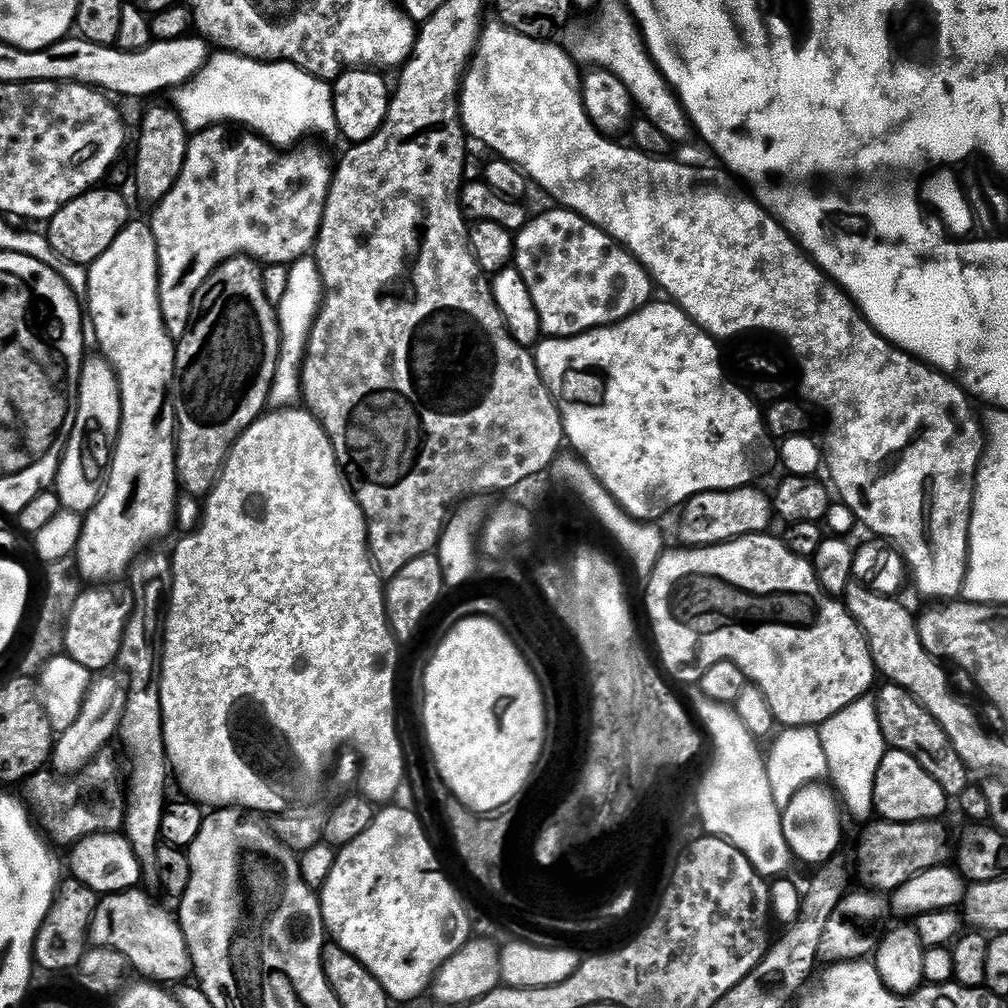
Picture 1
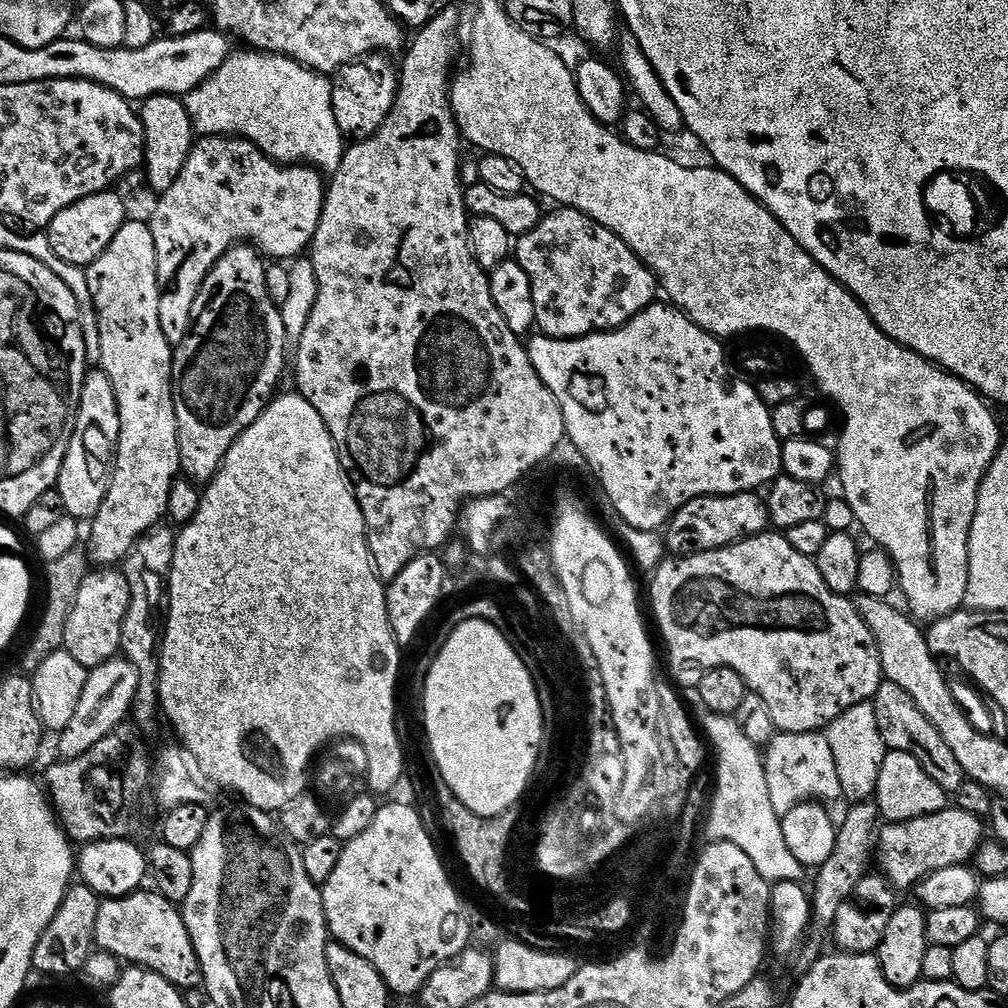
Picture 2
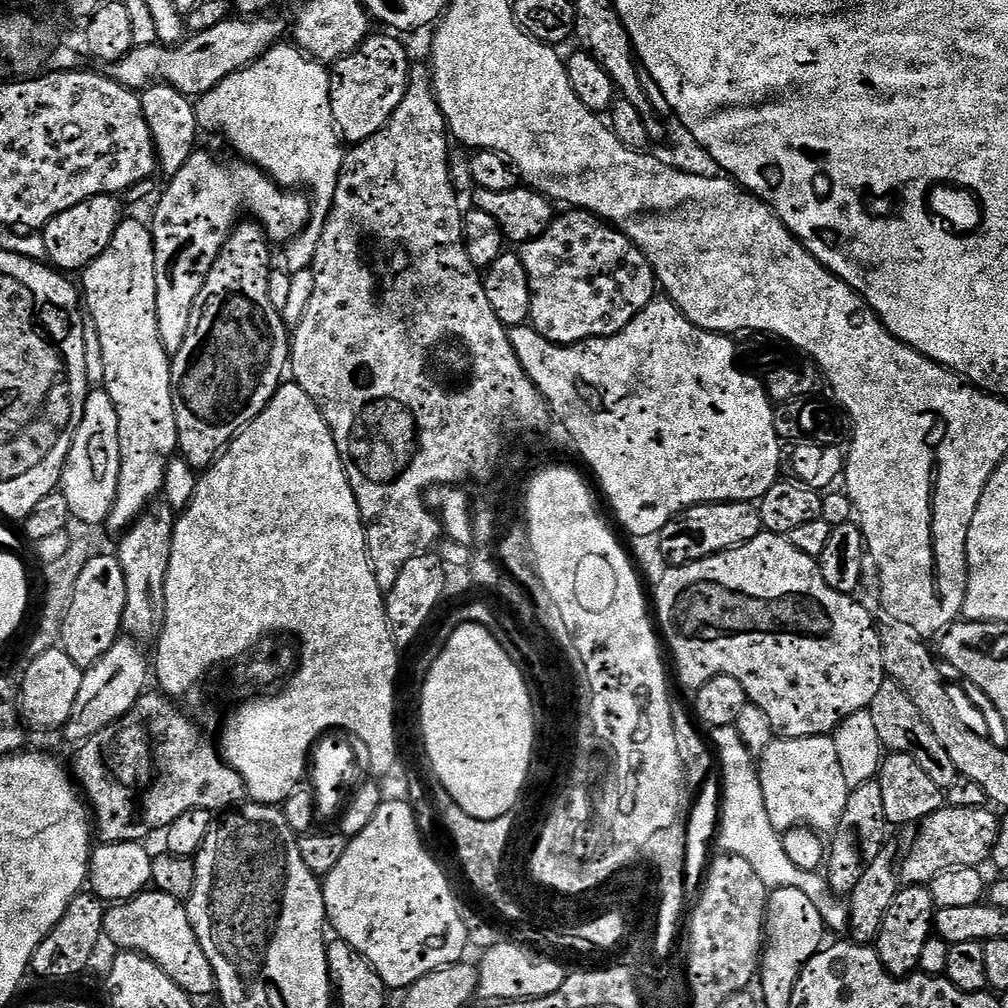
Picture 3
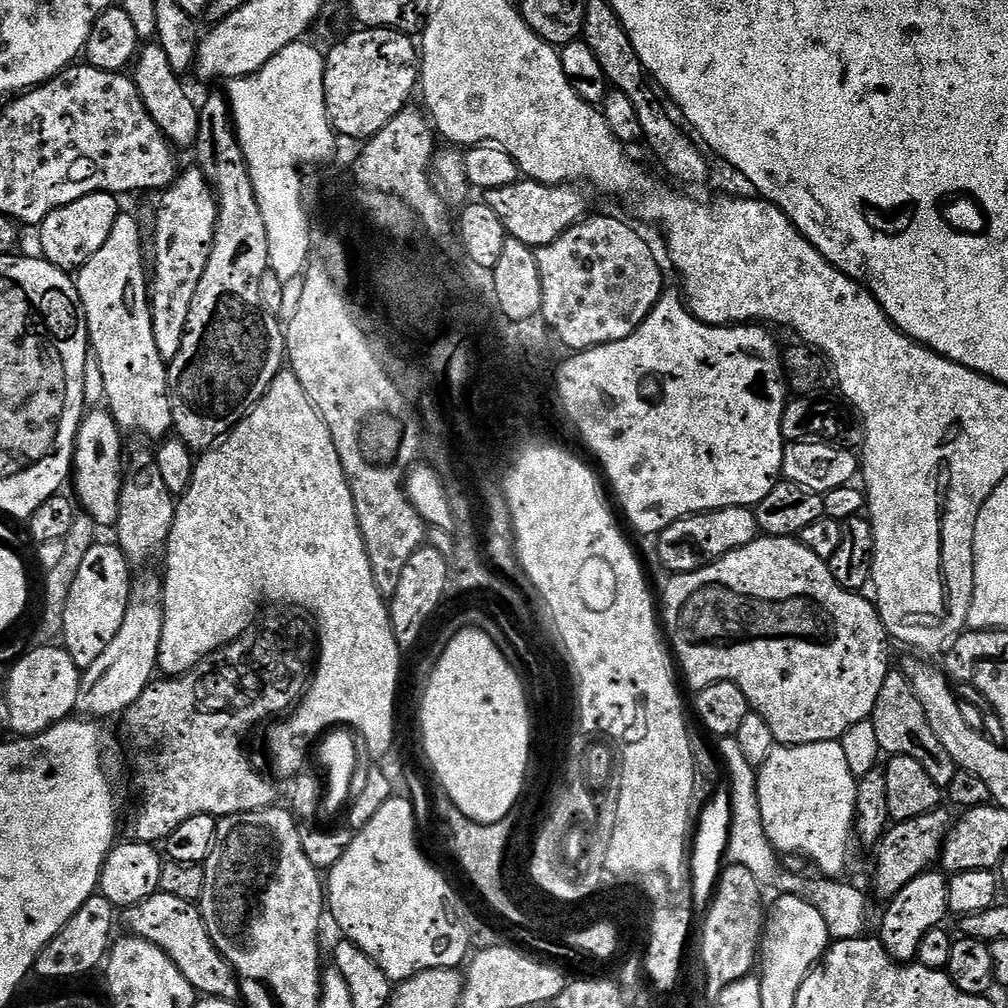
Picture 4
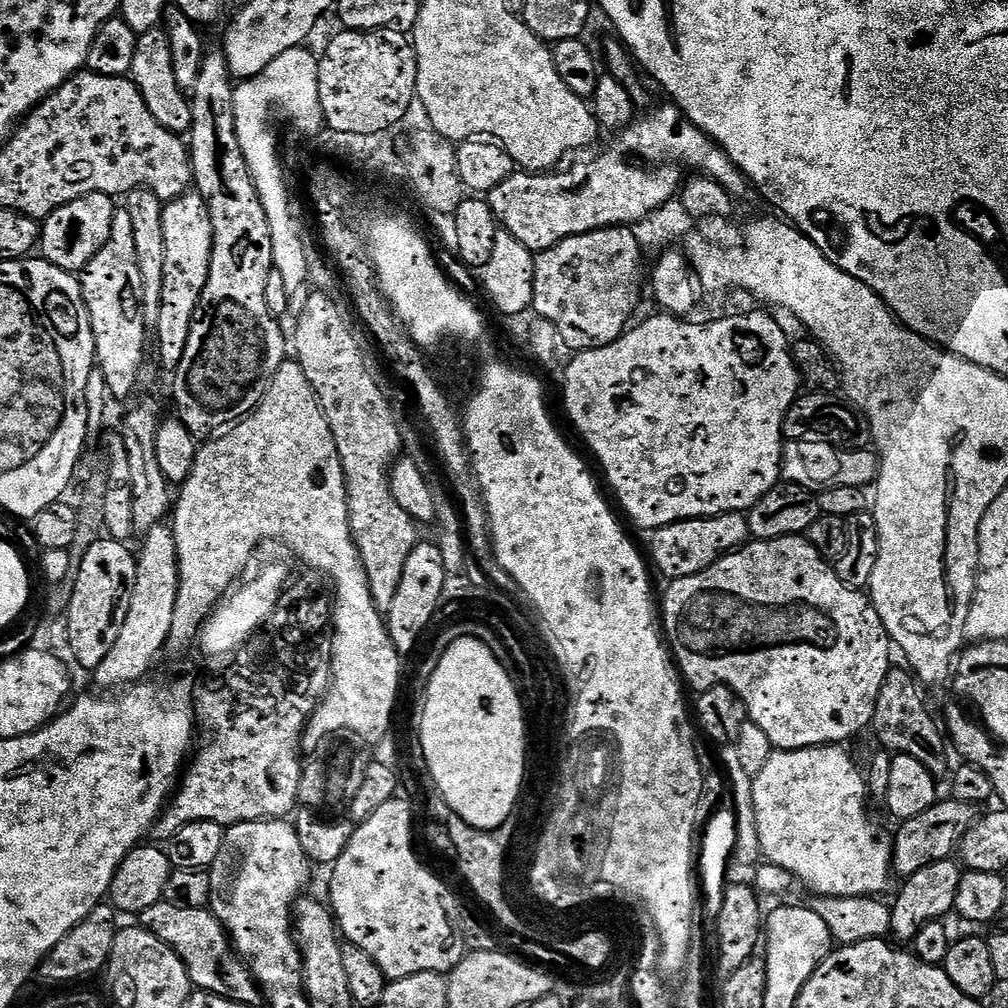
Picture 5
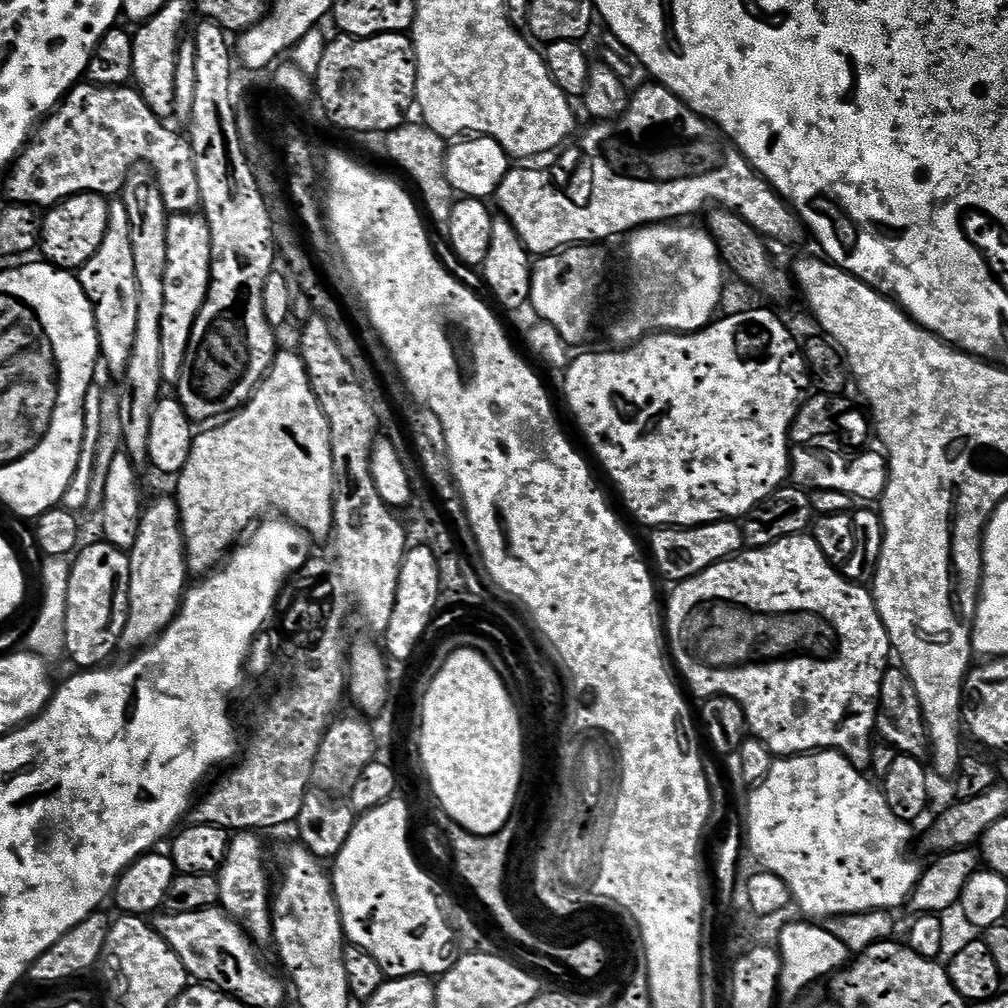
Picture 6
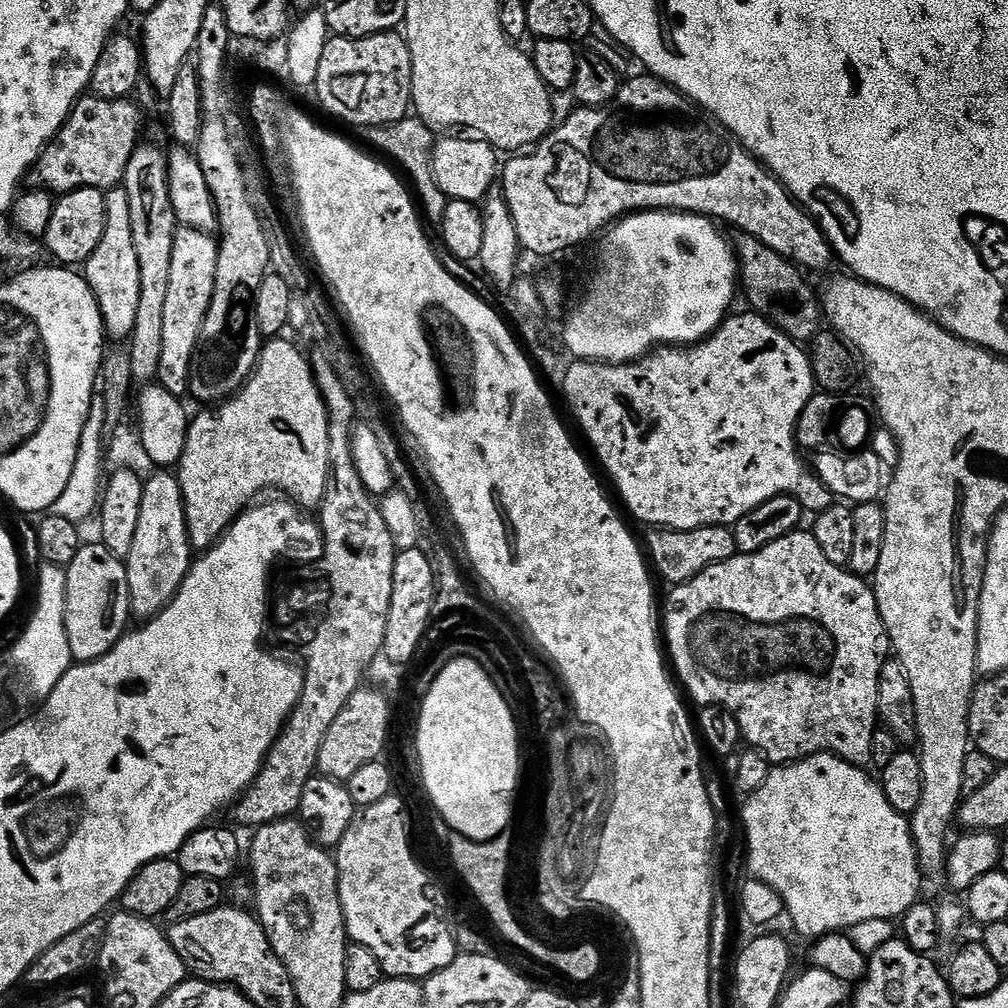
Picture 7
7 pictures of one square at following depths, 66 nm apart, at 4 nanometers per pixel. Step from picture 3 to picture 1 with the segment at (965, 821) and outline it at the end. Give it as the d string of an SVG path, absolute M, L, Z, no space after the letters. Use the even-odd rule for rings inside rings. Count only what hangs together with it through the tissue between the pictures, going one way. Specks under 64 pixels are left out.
M872 822L865 828L868 829L860 836L860 880L865 889L877 894L891 894L910 878L941 863L940 840L932 833L931 823Z

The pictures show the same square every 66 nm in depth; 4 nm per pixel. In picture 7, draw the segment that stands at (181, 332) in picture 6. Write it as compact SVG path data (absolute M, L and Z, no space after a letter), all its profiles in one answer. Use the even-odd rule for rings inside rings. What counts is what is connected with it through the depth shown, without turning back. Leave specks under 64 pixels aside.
M177 227L170 265L170 290L166 293L162 325L162 362L158 384L170 394L181 398L187 397L192 387L192 361L196 359L202 326L214 298L219 253L217 241L209 233Z

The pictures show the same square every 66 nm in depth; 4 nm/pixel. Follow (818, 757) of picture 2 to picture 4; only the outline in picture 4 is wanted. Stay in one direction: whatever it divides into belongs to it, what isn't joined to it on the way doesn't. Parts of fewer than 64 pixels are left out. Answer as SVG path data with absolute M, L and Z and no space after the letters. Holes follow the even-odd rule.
M839 740L774 747L764 764L758 768L756 789L758 810L762 810L762 826L766 830L766 838L777 853L805 856L824 871L821 873L825 877L843 877L843 872L848 868L848 855L854 845L852 823L857 779L846 763L846 753L842 751Z

